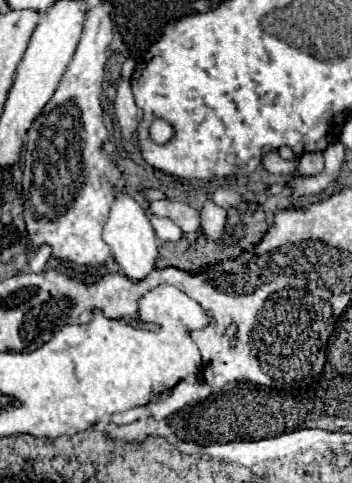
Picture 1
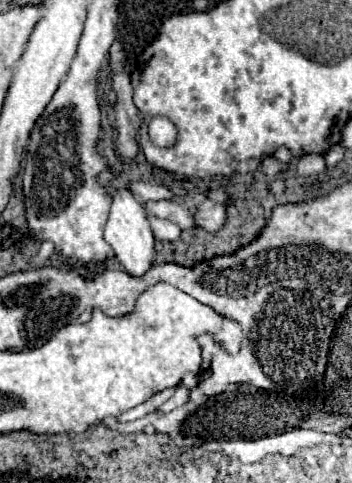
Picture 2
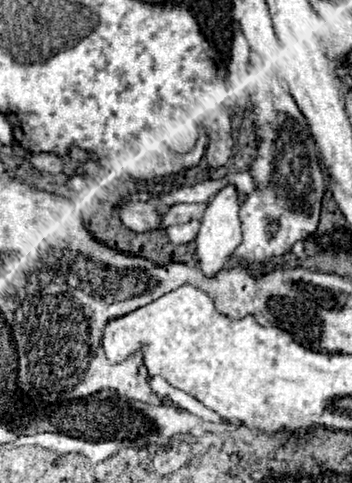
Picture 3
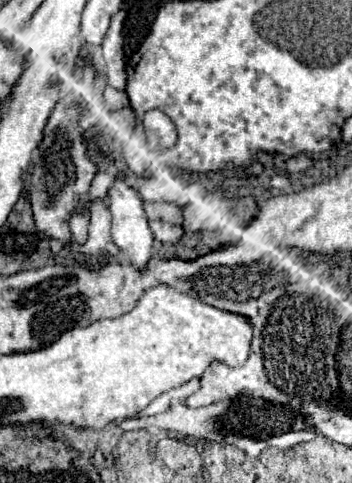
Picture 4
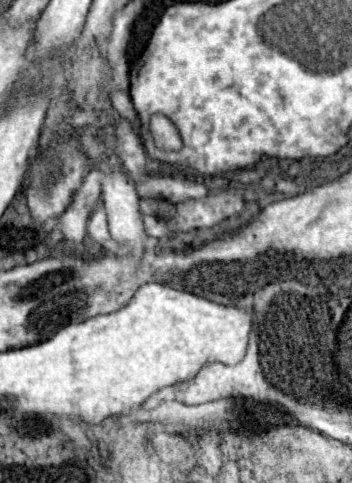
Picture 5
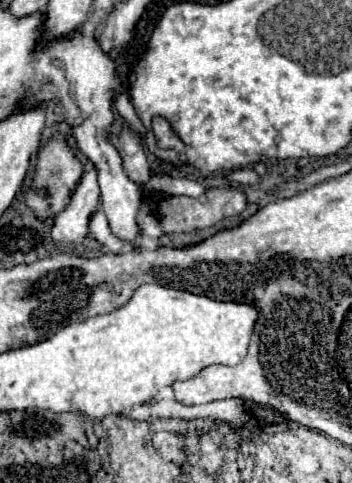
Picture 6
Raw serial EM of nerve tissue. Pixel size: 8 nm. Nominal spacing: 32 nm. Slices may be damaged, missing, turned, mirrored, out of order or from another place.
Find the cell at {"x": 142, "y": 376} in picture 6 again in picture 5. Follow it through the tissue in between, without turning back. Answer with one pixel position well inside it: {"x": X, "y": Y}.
{"x": 96, "y": 370}

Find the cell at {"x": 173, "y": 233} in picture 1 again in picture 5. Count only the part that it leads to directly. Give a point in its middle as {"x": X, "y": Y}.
{"x": 157, "y": 228}

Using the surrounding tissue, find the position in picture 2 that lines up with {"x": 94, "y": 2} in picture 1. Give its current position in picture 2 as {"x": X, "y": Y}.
{"x": 94, "y": 2}

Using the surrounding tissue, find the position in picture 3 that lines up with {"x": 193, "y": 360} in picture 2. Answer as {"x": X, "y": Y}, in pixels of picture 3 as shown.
{"x": 154, "y": 364}

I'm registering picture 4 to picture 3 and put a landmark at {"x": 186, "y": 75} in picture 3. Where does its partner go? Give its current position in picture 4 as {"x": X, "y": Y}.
{"x": 165, "y": 74}

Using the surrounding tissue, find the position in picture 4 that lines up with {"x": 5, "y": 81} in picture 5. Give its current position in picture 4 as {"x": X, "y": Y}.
{"x": 9, "y": 85}

